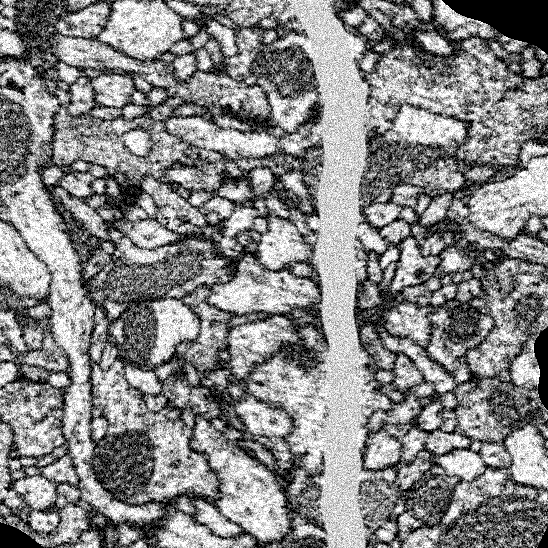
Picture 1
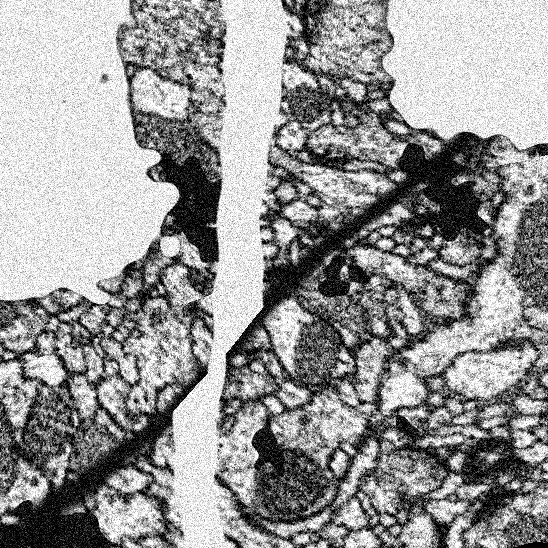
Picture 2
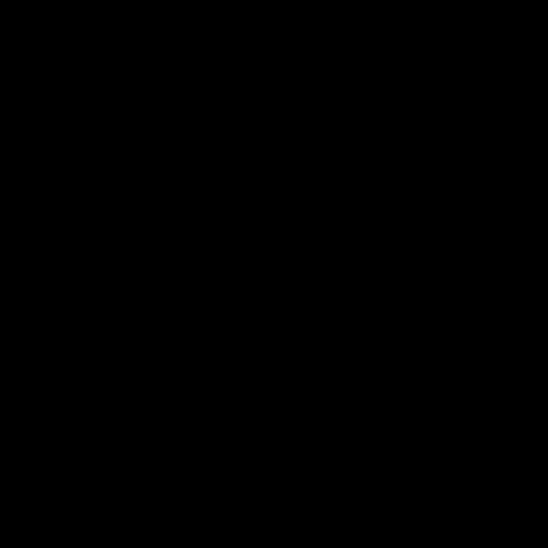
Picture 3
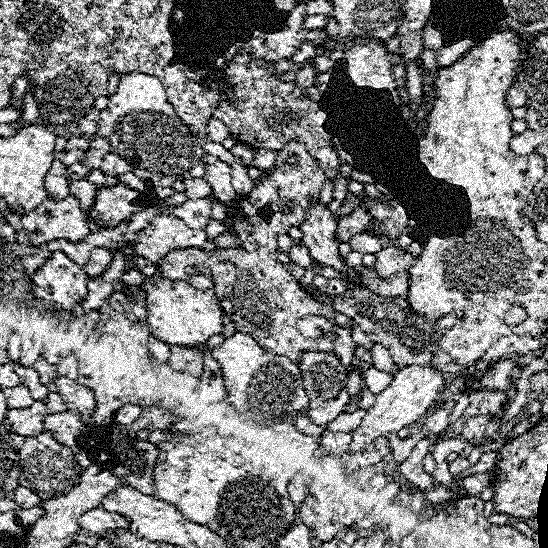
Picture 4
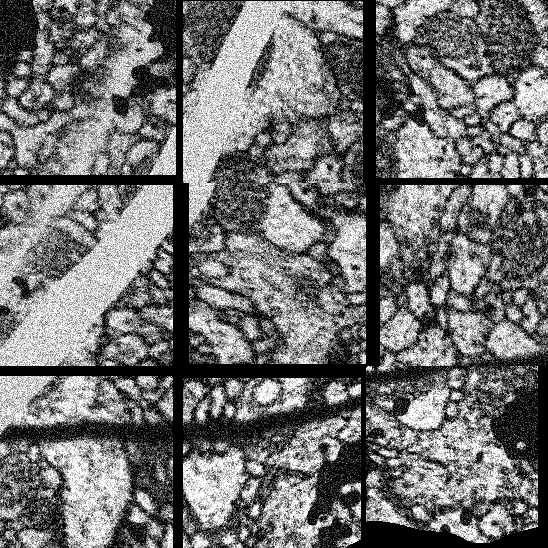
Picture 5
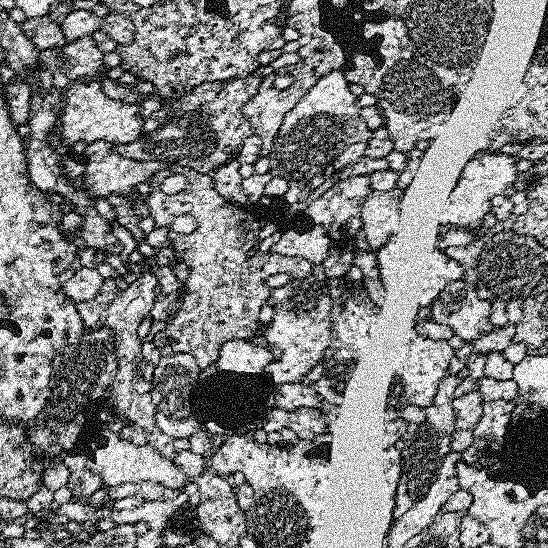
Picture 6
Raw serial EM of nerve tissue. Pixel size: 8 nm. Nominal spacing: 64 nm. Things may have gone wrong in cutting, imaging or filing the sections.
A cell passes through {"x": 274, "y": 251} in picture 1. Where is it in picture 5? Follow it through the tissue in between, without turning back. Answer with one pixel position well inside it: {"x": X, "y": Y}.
{"x": 401, "y": 329}

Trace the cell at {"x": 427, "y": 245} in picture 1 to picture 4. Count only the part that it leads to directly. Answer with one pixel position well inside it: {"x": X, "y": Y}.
{"x": 55, "y": 181}

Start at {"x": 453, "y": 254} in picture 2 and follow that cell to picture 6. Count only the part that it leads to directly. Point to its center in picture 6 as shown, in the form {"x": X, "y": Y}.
{"x": 84, "y": 286}

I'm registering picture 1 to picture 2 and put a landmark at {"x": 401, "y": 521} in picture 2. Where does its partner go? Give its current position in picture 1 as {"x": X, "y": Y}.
{"x": 15, "y": 454}

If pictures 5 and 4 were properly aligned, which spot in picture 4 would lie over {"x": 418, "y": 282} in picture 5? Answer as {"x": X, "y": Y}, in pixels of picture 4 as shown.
{"x": 128, "y": 279}

